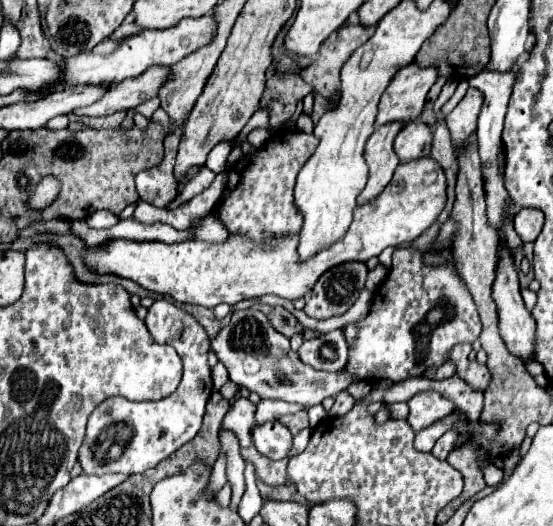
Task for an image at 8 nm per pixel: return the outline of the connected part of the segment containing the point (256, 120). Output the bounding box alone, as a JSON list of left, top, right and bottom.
[236,108,274,144]

